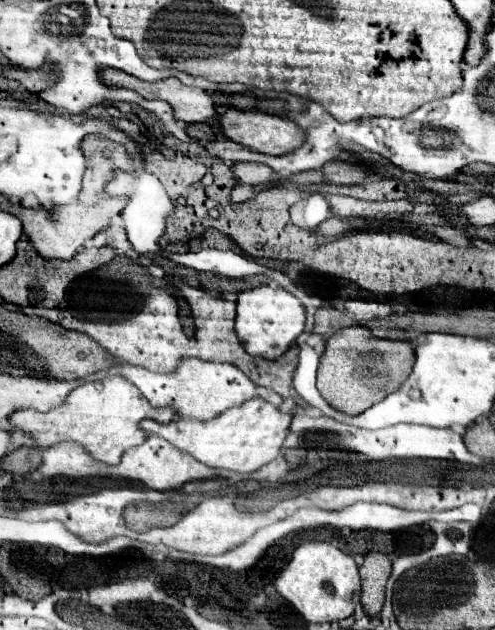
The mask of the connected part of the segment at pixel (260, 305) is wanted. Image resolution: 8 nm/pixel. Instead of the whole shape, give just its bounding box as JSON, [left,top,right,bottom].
[235,285,305,359]

